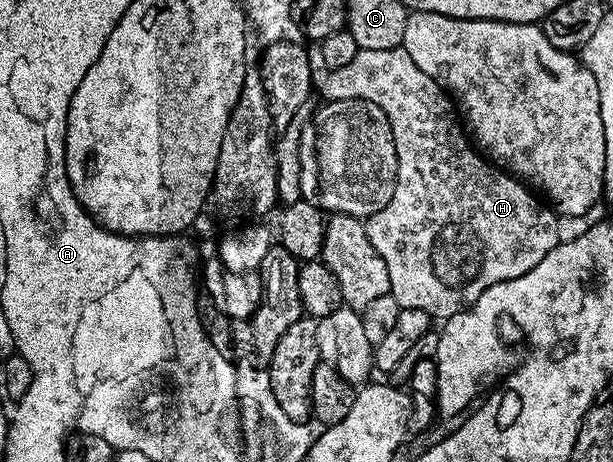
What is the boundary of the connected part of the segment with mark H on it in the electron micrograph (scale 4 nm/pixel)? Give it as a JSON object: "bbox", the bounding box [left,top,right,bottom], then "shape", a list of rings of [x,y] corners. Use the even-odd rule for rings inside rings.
{"bbox":[322,46,559,320],"shape":[[[402,46],[377,50],[360,49],[349,64],[336,70],[327,70],[325,76],[327,79],[323,82],[324,95],[322,97],[326,101],[369,100],[373,104],[377,104],[377,108],[381,108],[381,112],[385,112],[385,116],[393,128],[393,140],[397,148],[397,184],[393,192],[393,200],[389,200],[389,204],[385,204],[385,208],[381,208],[381,212],[372,214],[370,218],[366,219],[365,225],[369,240],[373,240],[373,248],[377,248],[381,260],[385,260],[385,268],[389,268],[391,294],[397,300],[400,308],[405,310],[417,308],[421,312],[430,314],[435,320],[449,319],[454,314],[469,309],[481,296],[481,292],[485,292],[485,288],[493,288],[493,284],[501,284],[505,280],[525,276],[525,272],[529,272],[534,266],[541,264],[541,260],[545,260],[545,256],[549,256],[552,248],[559,245],[556,211],[550,205],[540,201],[520,179],[508,174],[498,165],[492,164],[472,145],[457,117],[457,107],[447,91],[437,85],[432,78],[425,76],[425,72],[421,72],[421,68],[417,68],[417,64],[413,64],[413,56],[409,56],[409,52],[405,52]]]}

